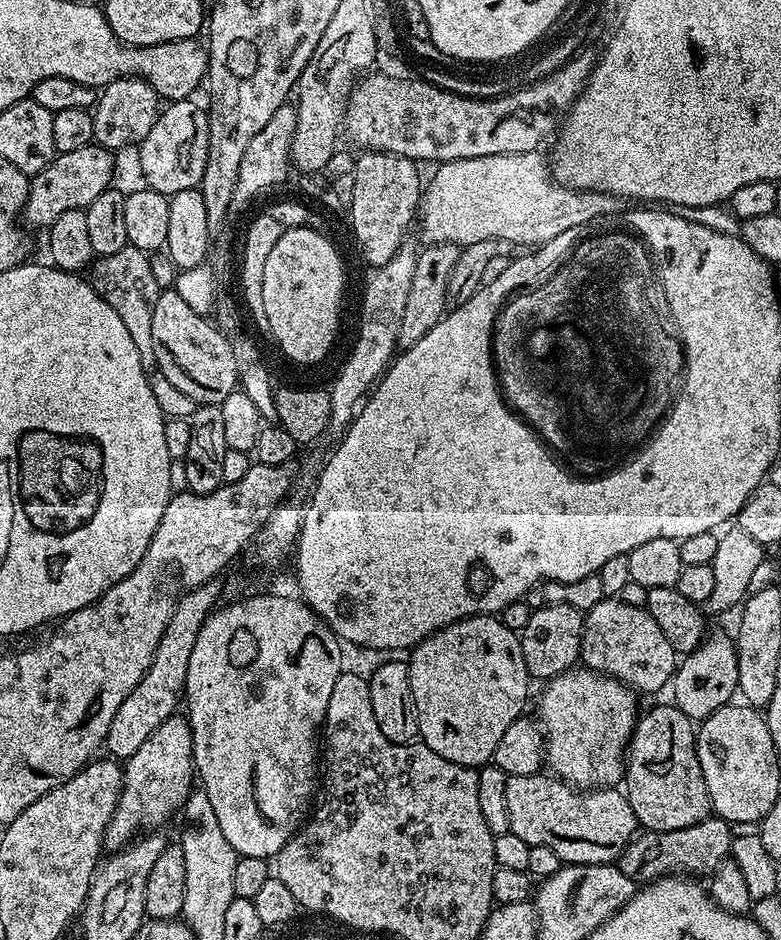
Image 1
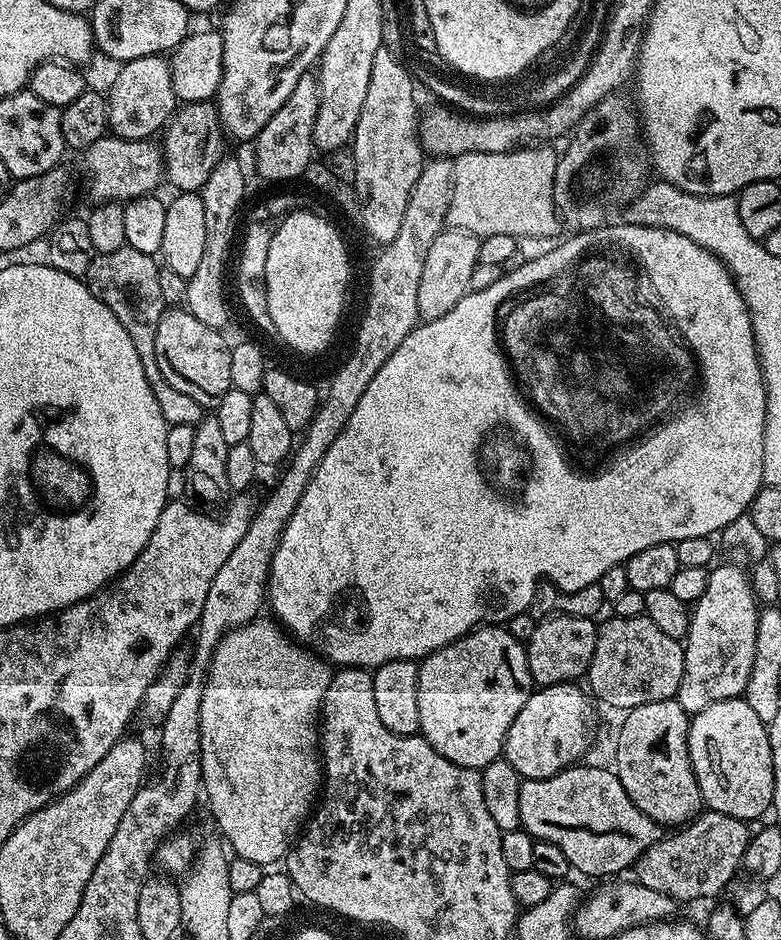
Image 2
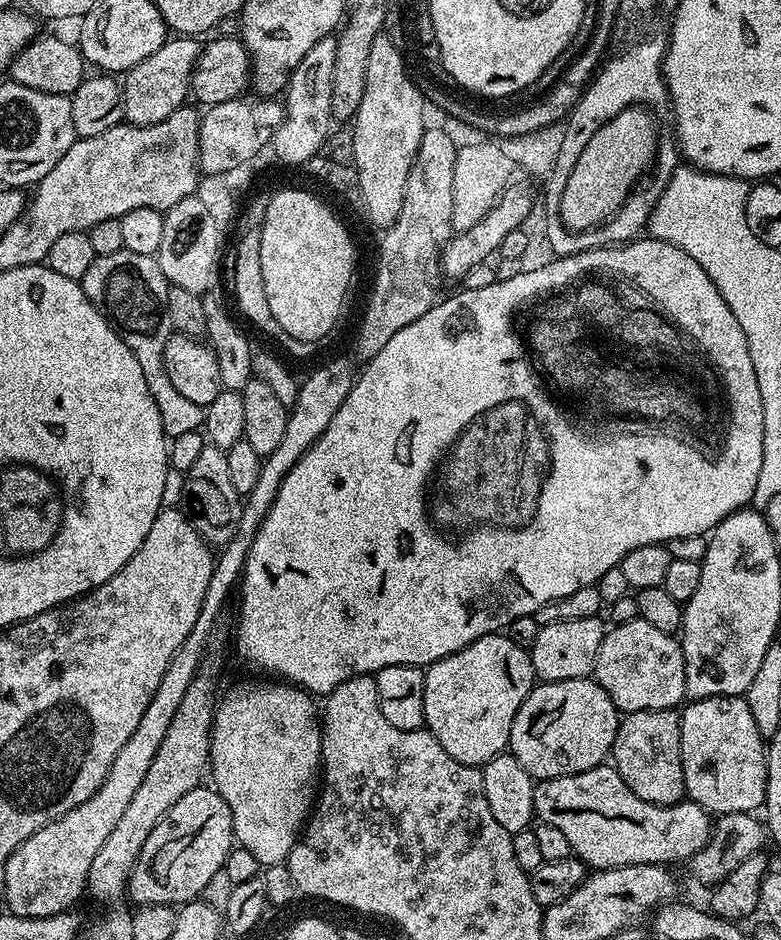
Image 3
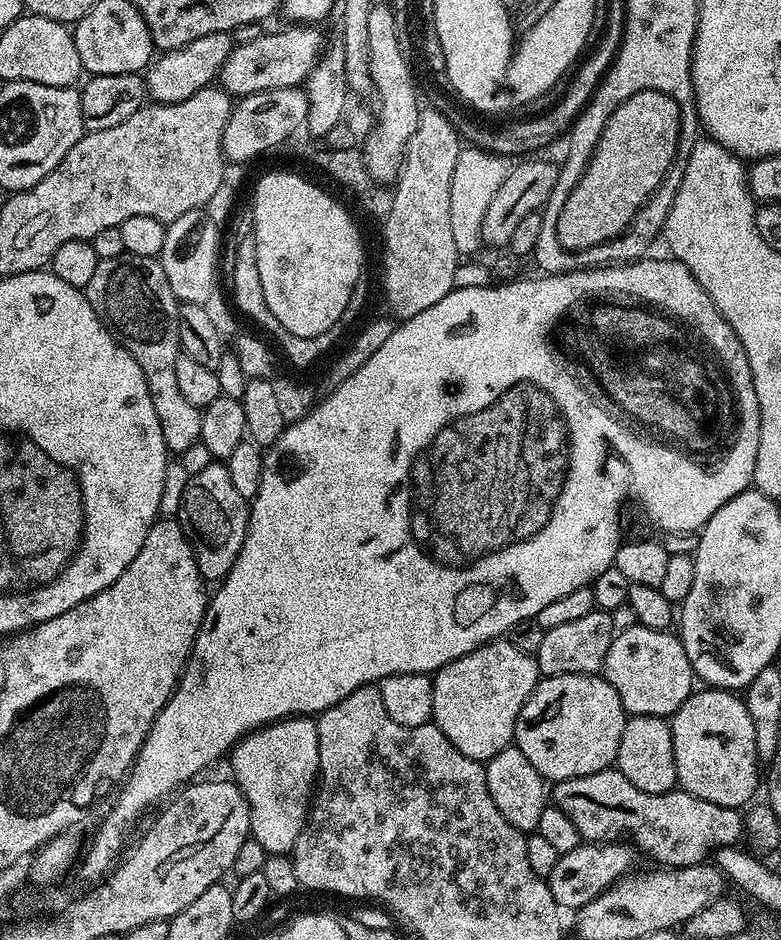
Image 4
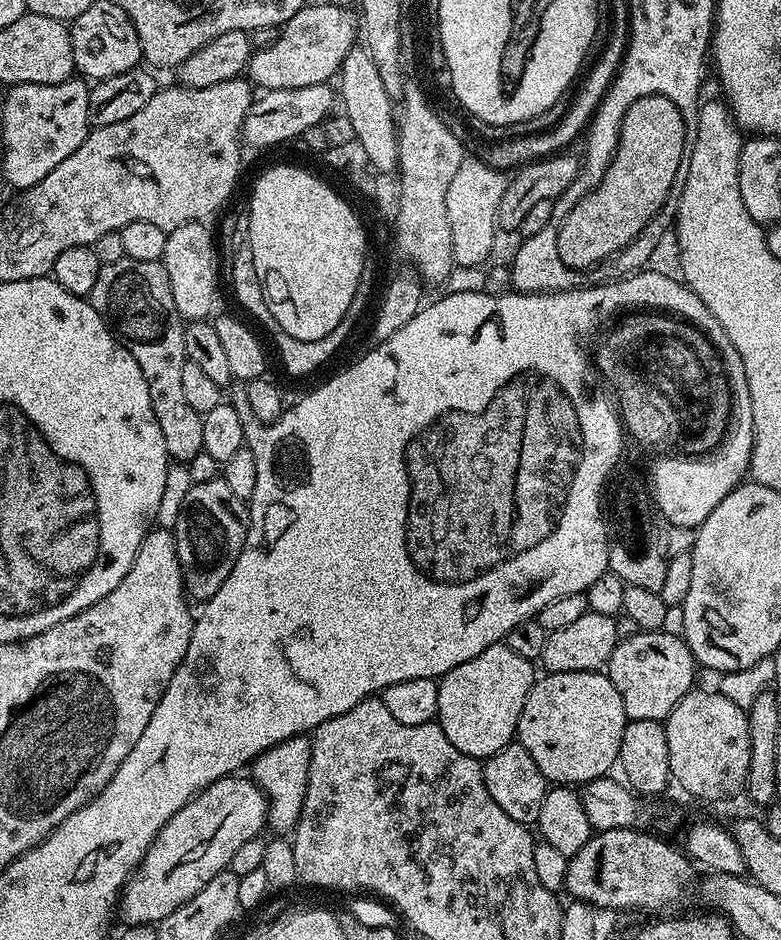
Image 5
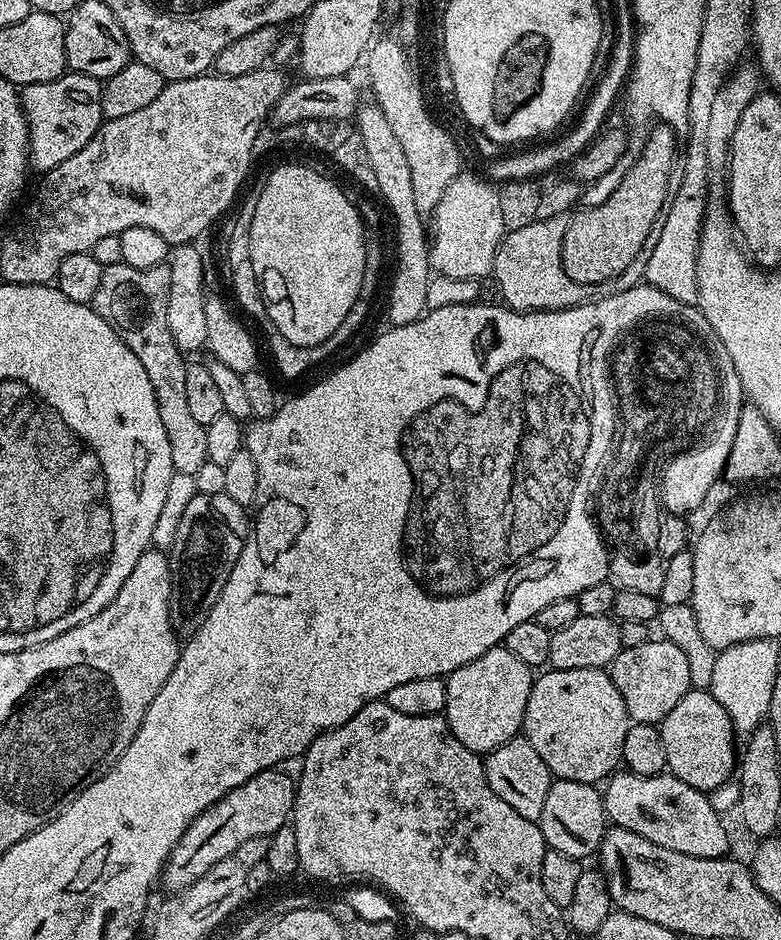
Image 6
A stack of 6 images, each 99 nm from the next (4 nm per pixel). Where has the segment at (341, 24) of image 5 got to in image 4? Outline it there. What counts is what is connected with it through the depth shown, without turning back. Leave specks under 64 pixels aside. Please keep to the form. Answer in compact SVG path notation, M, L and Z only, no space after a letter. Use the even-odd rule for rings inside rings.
M308 22L293 23L290 29L281 32L268 32L265 36L256 36L245 44L237 43L232 49L218 77L219 87L229 96L239 98L255 92L295 88L303 85L312 68L318 62L320 50L326 43L326 36L319 32L319 27Z

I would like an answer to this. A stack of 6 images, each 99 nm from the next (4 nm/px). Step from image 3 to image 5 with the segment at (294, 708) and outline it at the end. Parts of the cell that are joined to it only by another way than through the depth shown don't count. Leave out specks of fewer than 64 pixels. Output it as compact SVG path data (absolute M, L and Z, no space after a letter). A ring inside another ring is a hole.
M303 735L275 744L273 748L266 749L262 755L252 761L250 776L268 799L266 824L269 829L273 828L276 831L273 833L288 834L295 829L298 818L302 814L302 806L306 798L311 757L311 739L307 735Z

